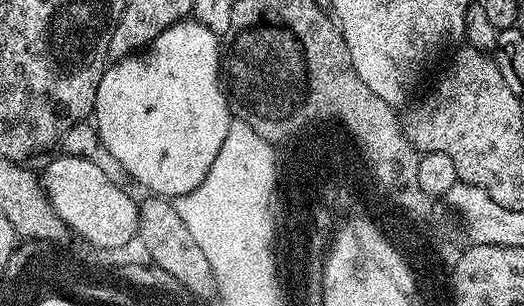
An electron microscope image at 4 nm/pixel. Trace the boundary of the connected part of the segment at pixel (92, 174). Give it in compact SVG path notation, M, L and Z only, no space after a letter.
M91 157L56 158L42 172L44 192L48 194L56 212L84 241L96 249L120 249L128 240L135 238L140 224L137 202L120 185L108 178L108 173Z

